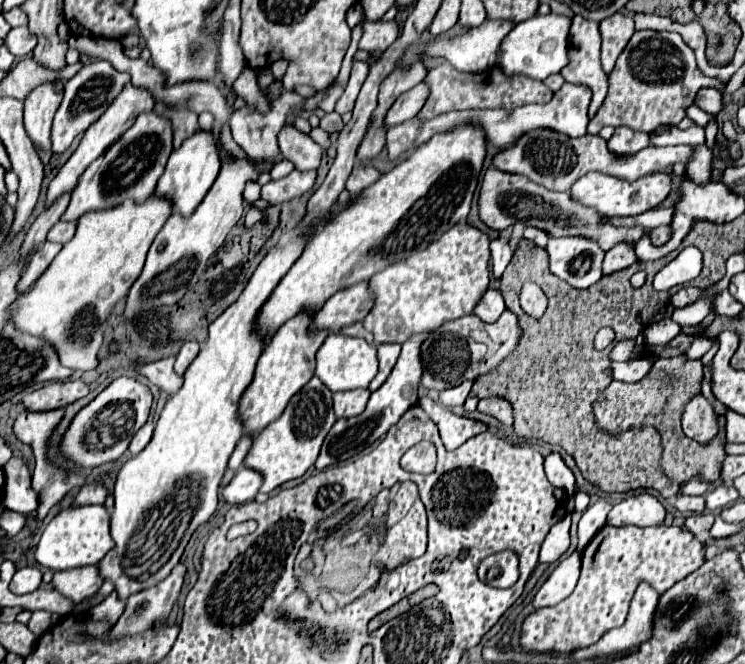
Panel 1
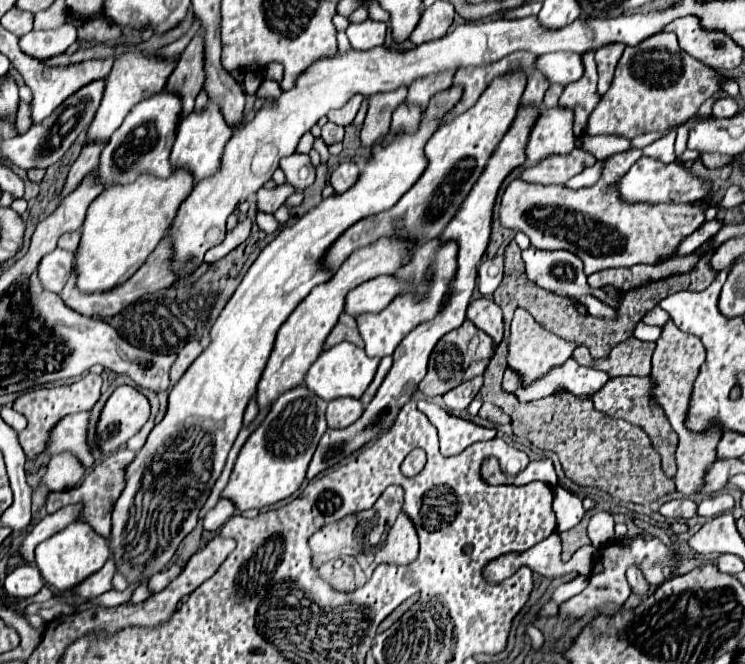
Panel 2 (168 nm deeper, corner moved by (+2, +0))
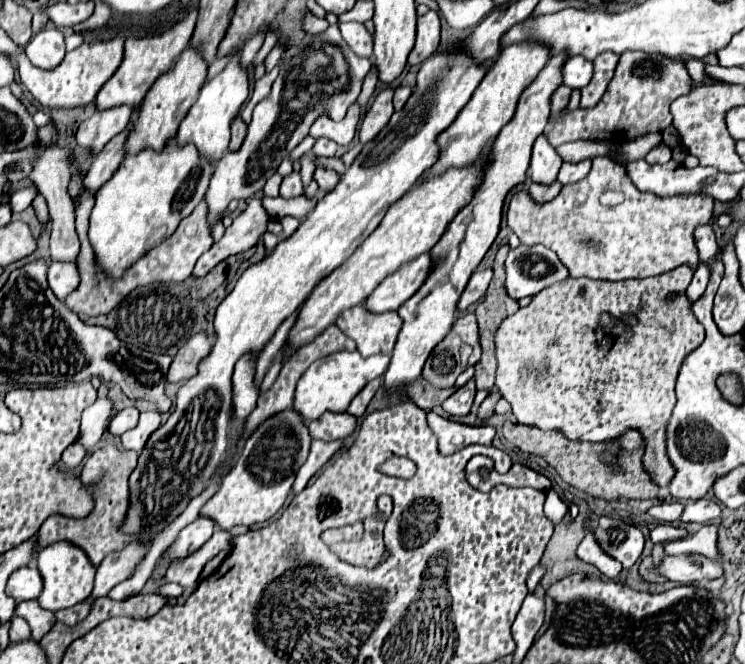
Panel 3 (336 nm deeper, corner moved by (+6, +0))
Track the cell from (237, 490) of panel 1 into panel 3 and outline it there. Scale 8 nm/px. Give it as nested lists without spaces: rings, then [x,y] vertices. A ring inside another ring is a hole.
[[[198,516],[192,524],[188,524],[180,534],[178,538],[174,540],[174,544],[170,546],[168,550],[168,562],[172,562],[174,558],[182,558],[182,556],[188,556],[190,552],[194,552],[196,548],[200,548],[214,532],[214,522],[212,518],[204,518],[204,516]]]

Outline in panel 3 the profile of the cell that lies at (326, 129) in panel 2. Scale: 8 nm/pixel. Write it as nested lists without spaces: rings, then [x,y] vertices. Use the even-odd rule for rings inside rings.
[[[320,138],[320,140],[316,140],[312,152],[314,152],[316,156],[334,156],[334,154],[336,154],[336,148],[338,148],[338,144],[332,144],[330,140]]]

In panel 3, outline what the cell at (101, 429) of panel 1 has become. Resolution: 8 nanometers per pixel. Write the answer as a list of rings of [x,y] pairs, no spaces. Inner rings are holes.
[[[124,408],[124,410],[120,410],[114,418],[112,418],[112,422],[110,422],[110,426],[108,426],[108,432],[112,434],[112,436],[120,436],[120,434],[124,434],[126,430],[130,430],[130,428],[134,428],[136,424],[138,424],[138,410],[136,408]]]

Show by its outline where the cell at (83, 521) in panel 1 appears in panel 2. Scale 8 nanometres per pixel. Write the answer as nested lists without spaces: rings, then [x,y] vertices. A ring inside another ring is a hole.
[[[76,520],[64,530],[60,530],[58,534],[54,534],[52,538],[44,540],[36,548],[36,566],[48,586],[56,588],[58,592],[66,592],[66,590],[74,590],[88,576],[98,572],[108,560],[108,556],[110,556],[108,542],[102,540],[86,522]]]

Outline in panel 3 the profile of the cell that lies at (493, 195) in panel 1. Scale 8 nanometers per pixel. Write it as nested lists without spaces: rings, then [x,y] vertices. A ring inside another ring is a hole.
[[[594,158],[592,160],[592,170],[590,174],[576,182],[576,184],[566,184],[562,188],[562,192],[550,200],[550,202],[544,202],[544,204],[538,204],[532,200],[530,192],[528,190],[518,190],[512,194],[510,198],[510,206],[508,206],[508,214],[506,214],[506,224],[514,230],[514,234],[520,238],[522,244],[526,246],[536,246],[536,244],[542,244],[550,250],[554,250],[558,254],[558,258],[562,260],[562,264],[570,270],[570,276],[572,278],[580,278],[580,276],[586,276],[586,278],[604,278],[604,280],[626,280],[626,278],[648,278],[648,276],[658,276],[658,274],[664,274],[676,266],[682,266],[682,264],[690,264],[692,268],[698,266],[698,254],[696,254],[696,242],[692,240],[692,232],[696,230],[696,226],[702,226],[702,224],[708,224],[712,220],[712,212],[714,212],[714,198],[708,196],[708,194],[690,194],[690,196],[668,196],[668,198],[660,198],[656,194],[650,194],[650,192],[640,192],[636,190],[636,186],[632,184],[632,180],[626,176],[626,168],[610,158]]]

